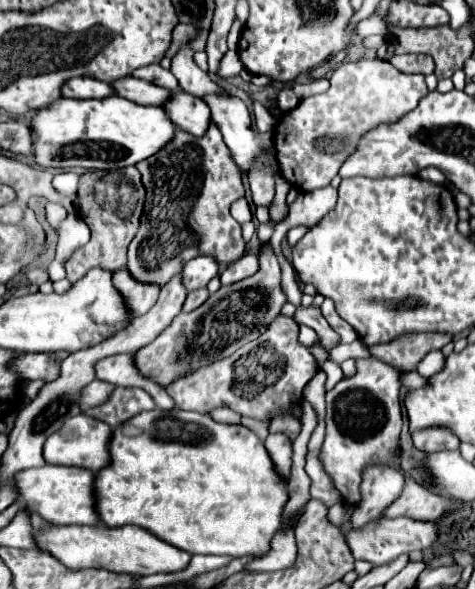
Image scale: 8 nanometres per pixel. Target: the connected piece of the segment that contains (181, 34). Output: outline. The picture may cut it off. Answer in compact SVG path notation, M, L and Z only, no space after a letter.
M177 24L177 26L173 28L171 44L165 56L172 58L177 53L177 50L179 50L181 42L191 40L191 36L195 34L195 30L197 30L197 28L193 28L191 24Z

